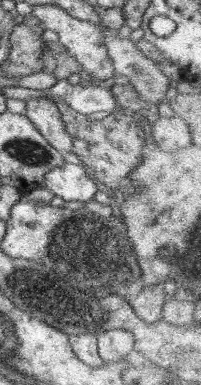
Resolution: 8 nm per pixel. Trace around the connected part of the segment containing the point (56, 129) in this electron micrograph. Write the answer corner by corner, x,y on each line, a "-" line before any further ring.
46,96
27,100
25,115
55,150
72,152
73,139
66,133
60,111
53,100

